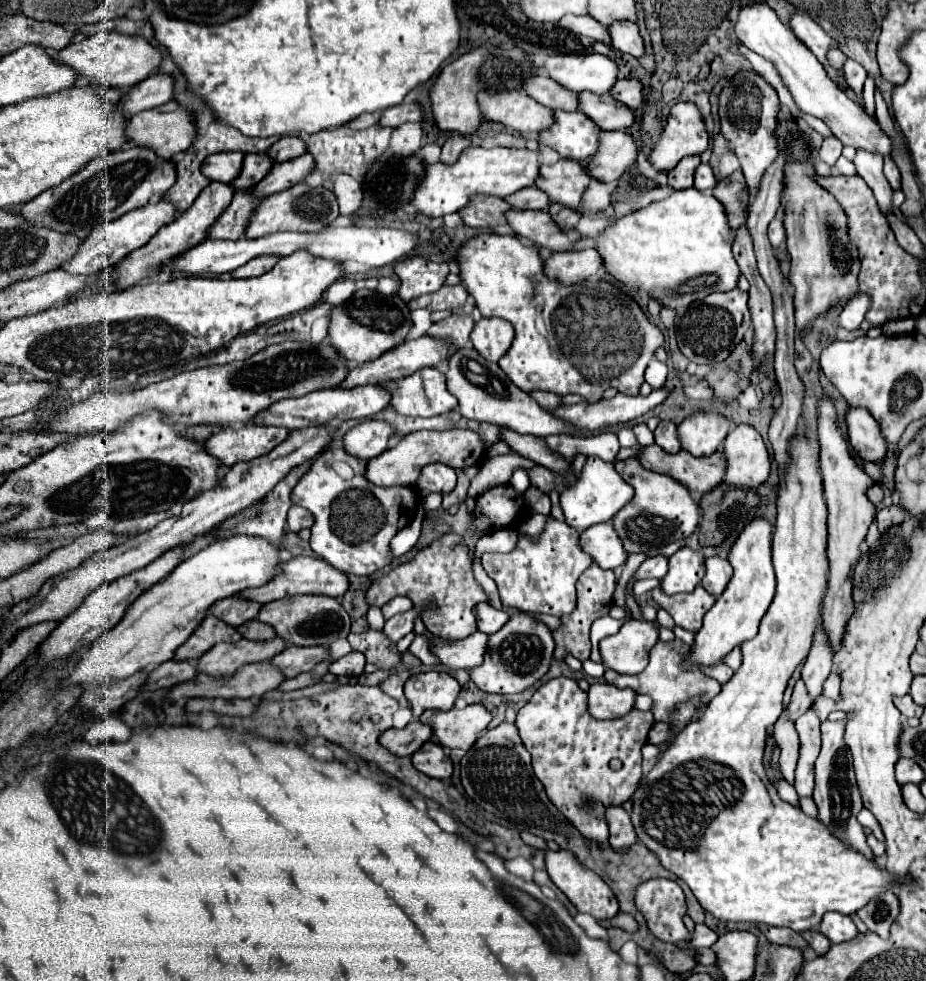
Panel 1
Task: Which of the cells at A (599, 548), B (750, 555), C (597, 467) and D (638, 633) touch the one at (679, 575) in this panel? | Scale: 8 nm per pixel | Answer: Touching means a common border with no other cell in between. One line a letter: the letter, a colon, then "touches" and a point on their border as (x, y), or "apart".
A: apart
B: apart
C: apart
D: apart

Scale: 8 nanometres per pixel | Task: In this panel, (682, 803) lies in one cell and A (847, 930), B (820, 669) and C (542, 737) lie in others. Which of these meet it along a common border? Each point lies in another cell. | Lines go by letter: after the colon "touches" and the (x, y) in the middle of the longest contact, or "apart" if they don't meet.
A: touches (831, 911)
B: touches (811, 643)
C: touches (636, 787)

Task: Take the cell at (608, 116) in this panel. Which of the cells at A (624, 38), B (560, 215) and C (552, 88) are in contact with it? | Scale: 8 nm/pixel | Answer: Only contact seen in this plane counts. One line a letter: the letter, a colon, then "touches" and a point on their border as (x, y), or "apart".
A: apart
B: apart
C: touches (577, 101)

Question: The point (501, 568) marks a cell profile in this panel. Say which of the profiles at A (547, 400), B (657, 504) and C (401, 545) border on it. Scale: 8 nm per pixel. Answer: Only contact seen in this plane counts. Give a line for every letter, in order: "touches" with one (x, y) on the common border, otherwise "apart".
A: apart
B: apart
C: apart

